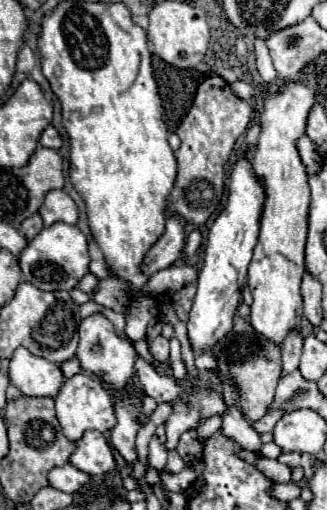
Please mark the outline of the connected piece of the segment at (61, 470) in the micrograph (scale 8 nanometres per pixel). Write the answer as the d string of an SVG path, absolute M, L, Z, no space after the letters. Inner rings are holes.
M64 464L64 466L52 468L52 470L48 472L48 482L50 482L50 486L56 488L56 490L74 494L76 490L80 490L80 488L88 482L88 474L76 470L76 468L70 466L70 464Z

